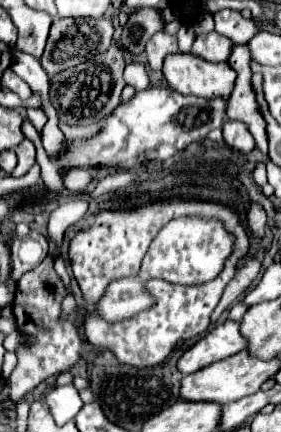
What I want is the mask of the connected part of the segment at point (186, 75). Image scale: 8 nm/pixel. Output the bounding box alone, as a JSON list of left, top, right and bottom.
[163,52,235,98]

